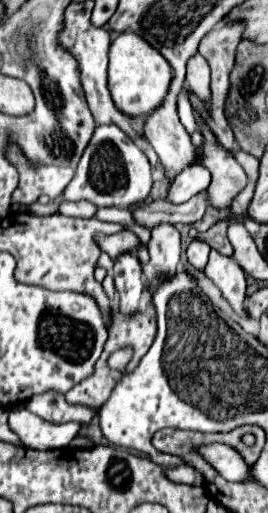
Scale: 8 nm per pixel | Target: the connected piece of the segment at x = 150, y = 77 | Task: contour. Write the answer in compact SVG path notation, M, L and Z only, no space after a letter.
M134 32L119 34L109 48L109 92L115 106L127 116L151 114L167 96L173 70L169 62Z

